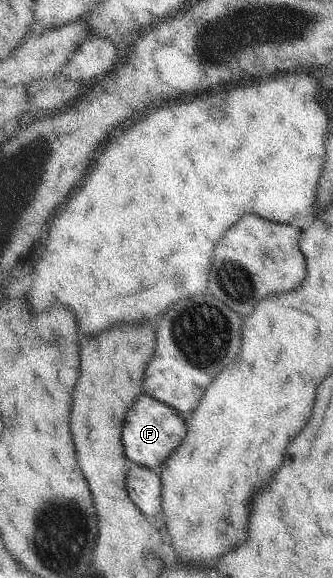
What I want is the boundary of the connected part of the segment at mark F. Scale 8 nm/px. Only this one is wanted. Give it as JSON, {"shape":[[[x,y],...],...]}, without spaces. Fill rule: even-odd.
{"shape":[[[145,393],[130,411],[125,426],[127,455],[132,464],[160,470],[168,463],[170,456],[184,444],[184,440],[188,436],[188,430],[189,423],[182,417],[182,412]]]}

